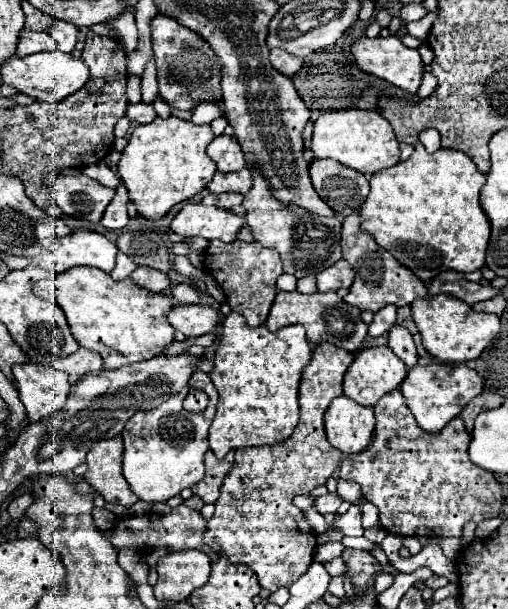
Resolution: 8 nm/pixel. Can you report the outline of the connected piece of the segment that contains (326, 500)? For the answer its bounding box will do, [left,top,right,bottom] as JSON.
[313,492,343,514]

